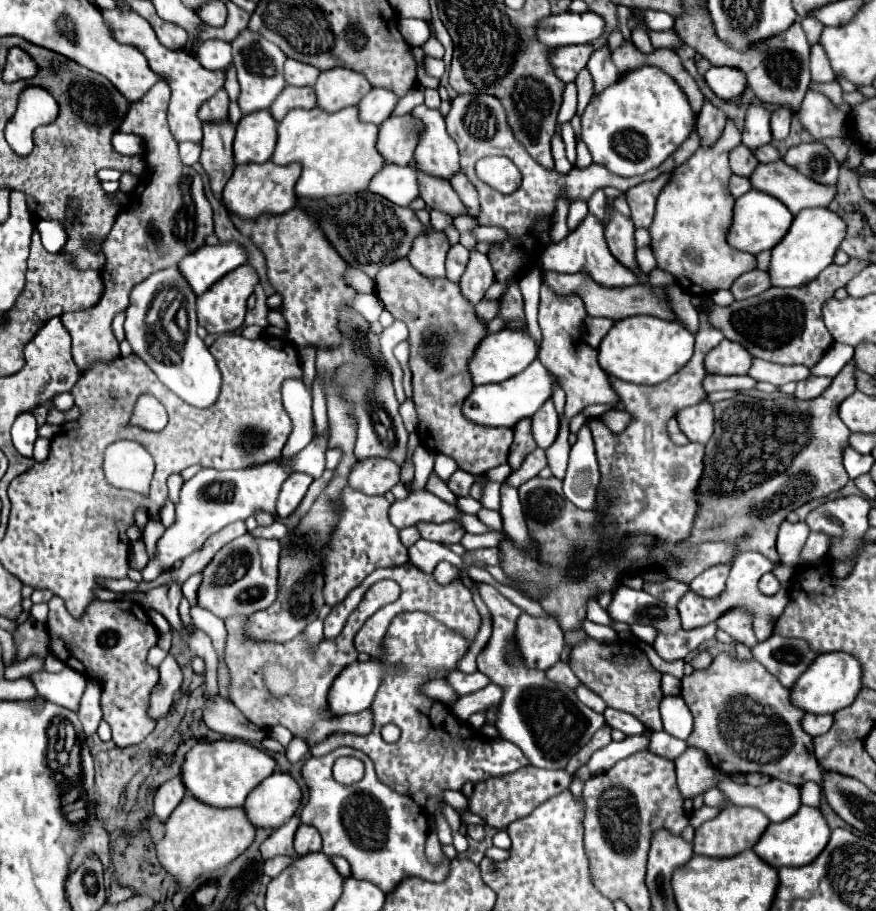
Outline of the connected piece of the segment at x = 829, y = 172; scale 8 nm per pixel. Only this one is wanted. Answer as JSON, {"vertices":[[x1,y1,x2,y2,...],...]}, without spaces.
{"vertices":[[820,142,798,144,790,148,784,156,784,162,818,184,834,184,838,178,840,166,830,150]]}

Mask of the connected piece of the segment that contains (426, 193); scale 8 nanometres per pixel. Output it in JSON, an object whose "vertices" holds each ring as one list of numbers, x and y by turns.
{"vertices":[[414,162,410,164,414,168,414,172,418,174,418,188,420,188,420,196,424,198,428,208,434,210,442,210,450,216,464,212,464,204,460,202,458,194,454,192,454,188,450,186,450,182,442,182,442,178,430,178,430,174,422,174]]}

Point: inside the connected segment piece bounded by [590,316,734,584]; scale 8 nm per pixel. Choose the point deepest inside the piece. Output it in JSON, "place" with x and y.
{"place":[652,482]}

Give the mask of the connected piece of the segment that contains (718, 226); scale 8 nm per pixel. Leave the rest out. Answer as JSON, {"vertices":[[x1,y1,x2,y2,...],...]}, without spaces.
{"vertices":[[728,120,720,140,710,150,698,148,688,162,678,166,656,200,656,214,650,226,654,256,658,266,674,274,678,286,692,296,710,296,720,288,730,288,740,274,756,268,754,254,734,250,726,244,726,230,734,206,728,190,728,178,732,174,728,152,740,144,740,136,740,130]]}

